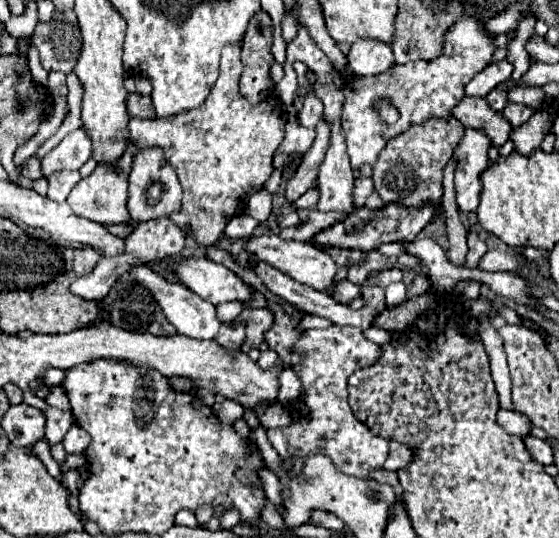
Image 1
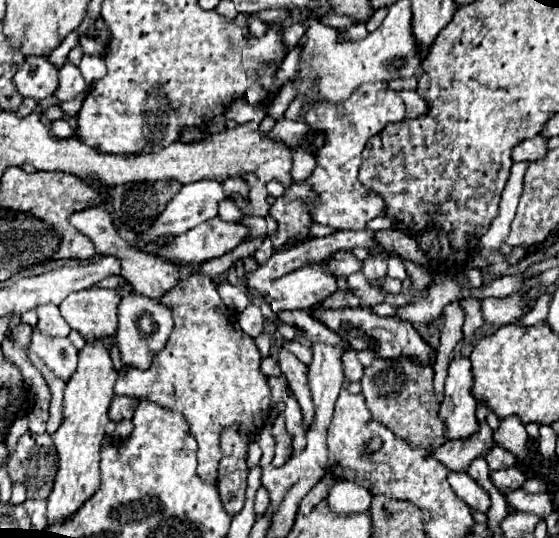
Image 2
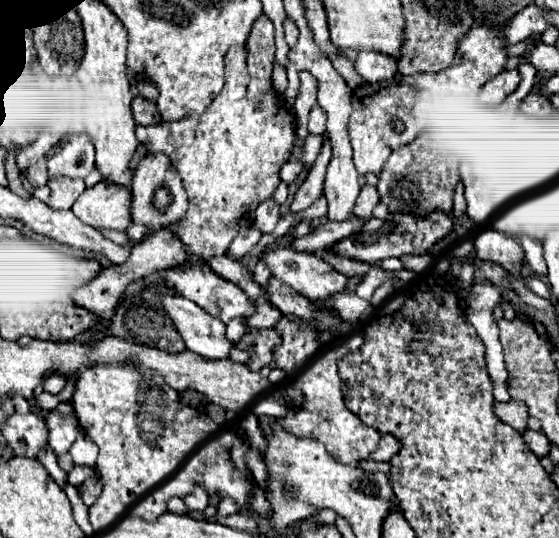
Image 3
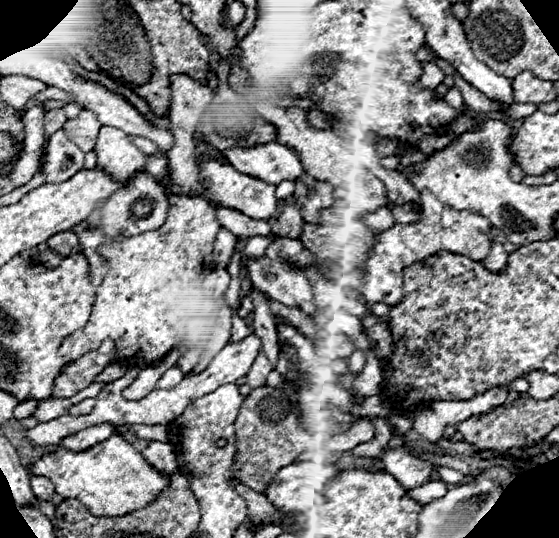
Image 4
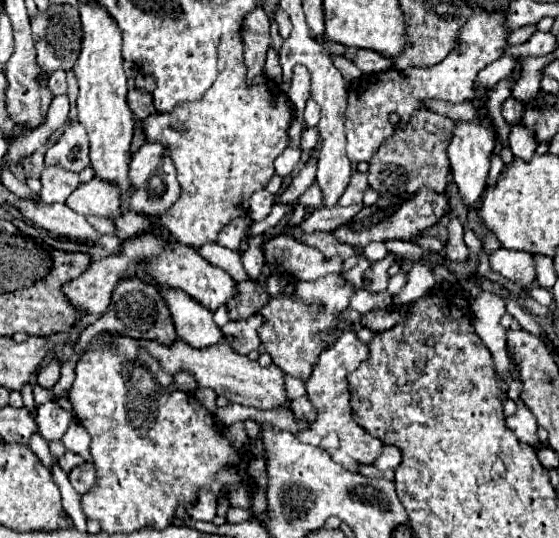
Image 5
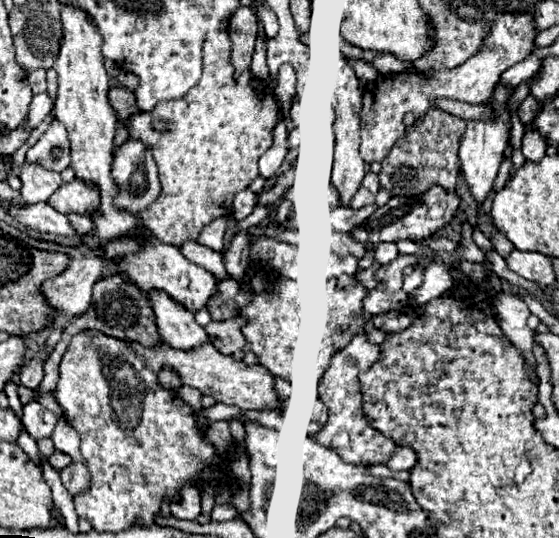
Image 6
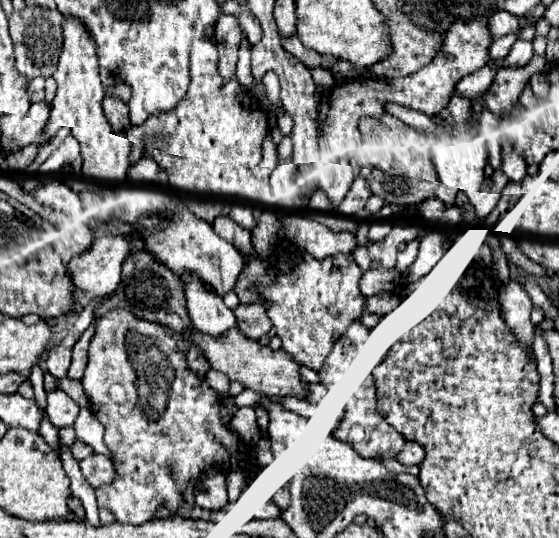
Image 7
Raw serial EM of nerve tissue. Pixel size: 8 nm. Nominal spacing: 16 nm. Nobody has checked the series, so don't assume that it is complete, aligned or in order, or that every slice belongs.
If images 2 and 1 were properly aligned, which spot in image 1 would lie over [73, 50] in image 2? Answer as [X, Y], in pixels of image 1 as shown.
[55, 456]

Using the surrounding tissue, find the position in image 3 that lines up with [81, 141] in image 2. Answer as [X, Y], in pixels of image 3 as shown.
[77, 374]

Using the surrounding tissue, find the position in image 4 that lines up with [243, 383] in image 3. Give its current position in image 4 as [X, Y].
[334, 168]

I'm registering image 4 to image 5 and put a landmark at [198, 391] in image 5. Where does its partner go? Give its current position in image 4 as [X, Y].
[334, 126]

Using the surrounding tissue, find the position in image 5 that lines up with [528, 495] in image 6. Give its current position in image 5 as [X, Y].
[503, 494]

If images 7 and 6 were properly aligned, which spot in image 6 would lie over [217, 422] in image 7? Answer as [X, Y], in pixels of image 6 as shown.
[190, 435]

